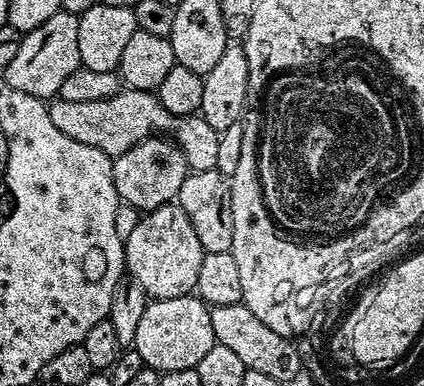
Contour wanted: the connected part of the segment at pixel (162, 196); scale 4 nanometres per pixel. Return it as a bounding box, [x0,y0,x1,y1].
[113,137,190,213]

